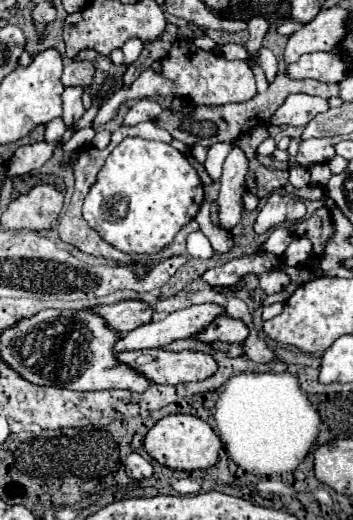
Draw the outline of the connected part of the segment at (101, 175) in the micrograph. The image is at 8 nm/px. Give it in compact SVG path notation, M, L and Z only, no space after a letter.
M124 138L110 152L102 170L98 172L96 182L90 186L82 204L82 214L84 214L84 220L108 244L112 244L120 252L156 254L162 248L170 246L176 232L196 216L202 200L204 200L204 186L184 154L180 154L176 148L164 142L154 142L144 138Z

